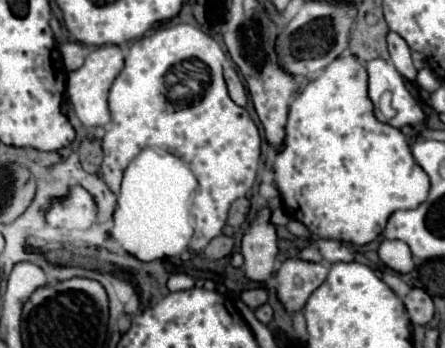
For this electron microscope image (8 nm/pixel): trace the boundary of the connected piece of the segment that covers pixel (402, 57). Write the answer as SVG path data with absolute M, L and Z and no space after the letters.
M394 31L388 33L388 51L390 51L390 59L394 63L394 67L398 69L400 75L404 75L408 81L416 79L416 69L412 65L412 53L408 43Z

